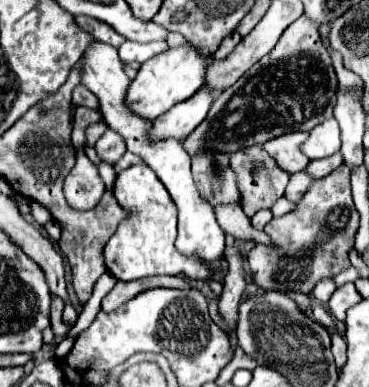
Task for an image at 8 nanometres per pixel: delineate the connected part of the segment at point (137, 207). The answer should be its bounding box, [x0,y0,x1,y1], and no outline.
[104,165,222,281]

